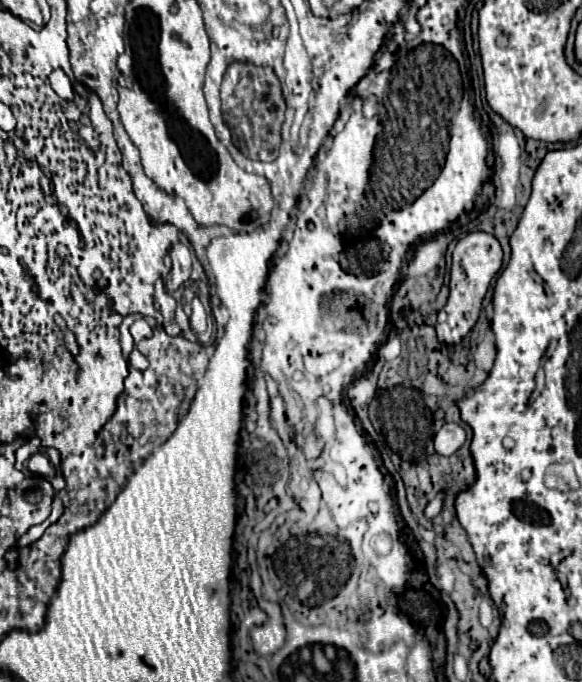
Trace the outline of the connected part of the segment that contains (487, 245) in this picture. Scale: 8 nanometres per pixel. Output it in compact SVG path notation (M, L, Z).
M471 232L461 238L453 250L453 264L451 264L451 284L449 284L449 300L445 308L437 316L437 338L441 344L453 346L459 344L475 326L481 314L481 302L485 292L493 280L493 276L501 270L503 252L493 234L487 232Z

